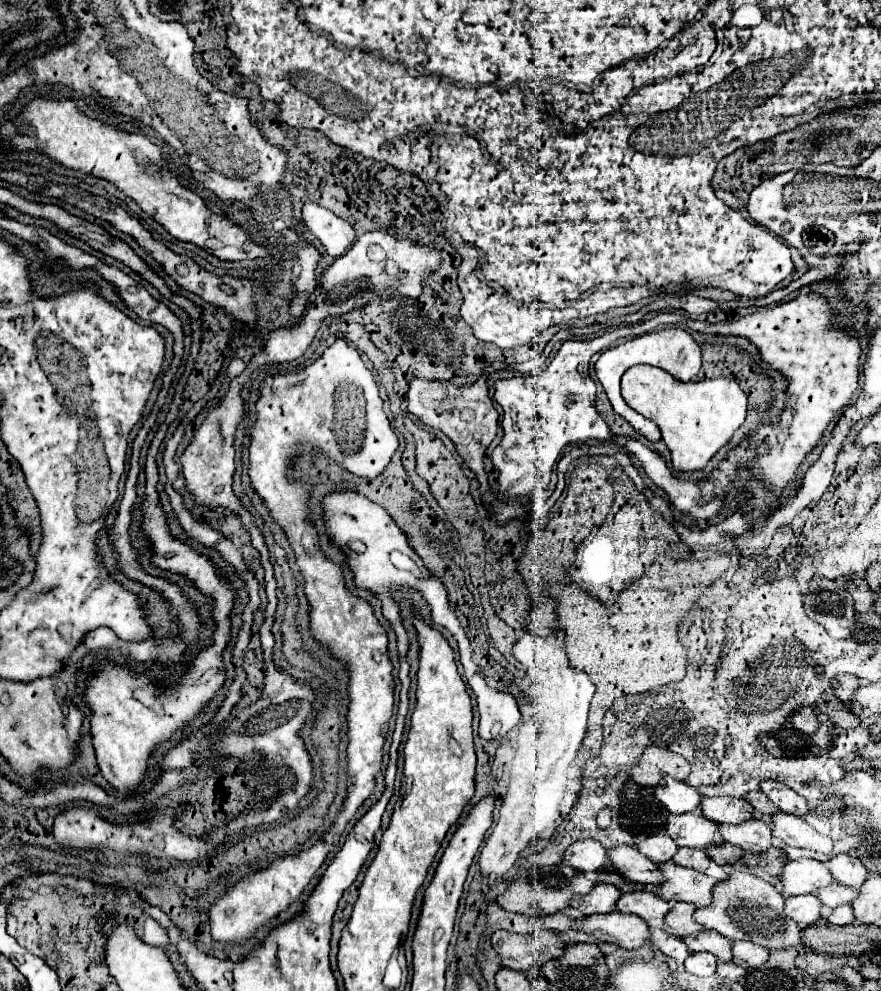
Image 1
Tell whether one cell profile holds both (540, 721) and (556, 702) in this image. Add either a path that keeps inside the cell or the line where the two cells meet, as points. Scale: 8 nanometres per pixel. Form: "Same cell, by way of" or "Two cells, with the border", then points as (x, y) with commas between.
Same cell, by way of (548, 713)

